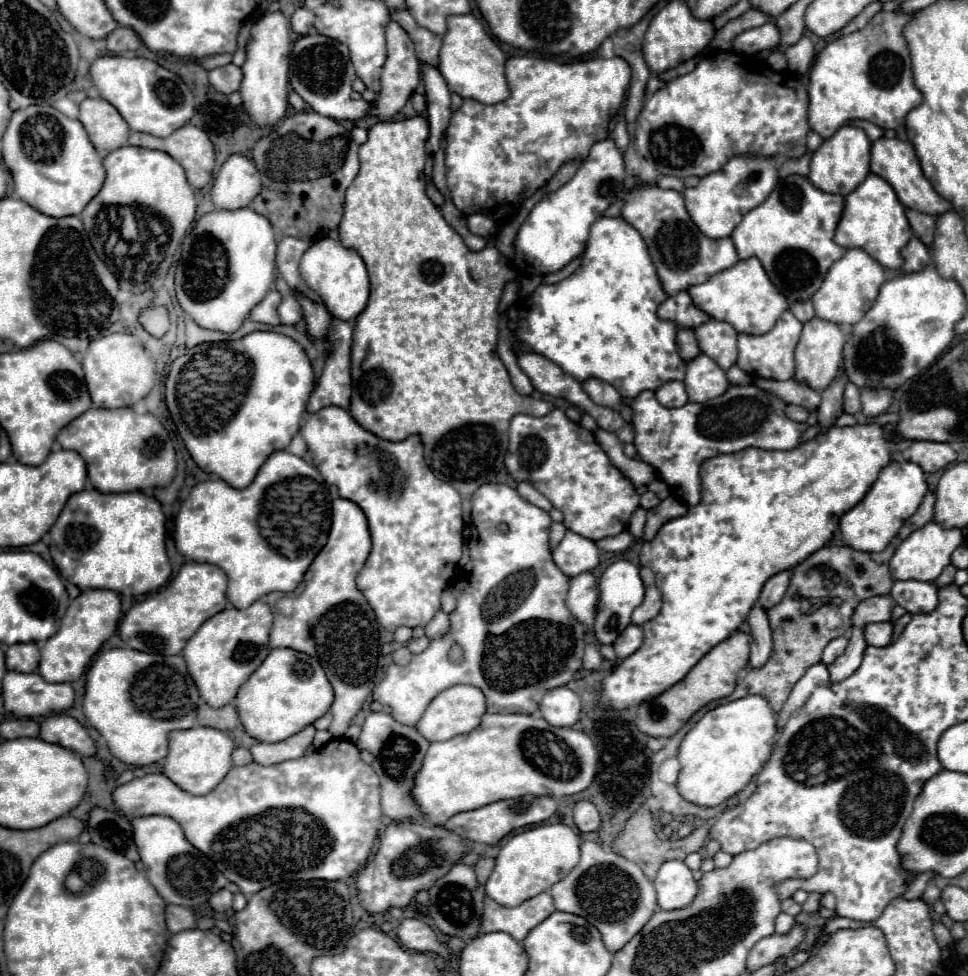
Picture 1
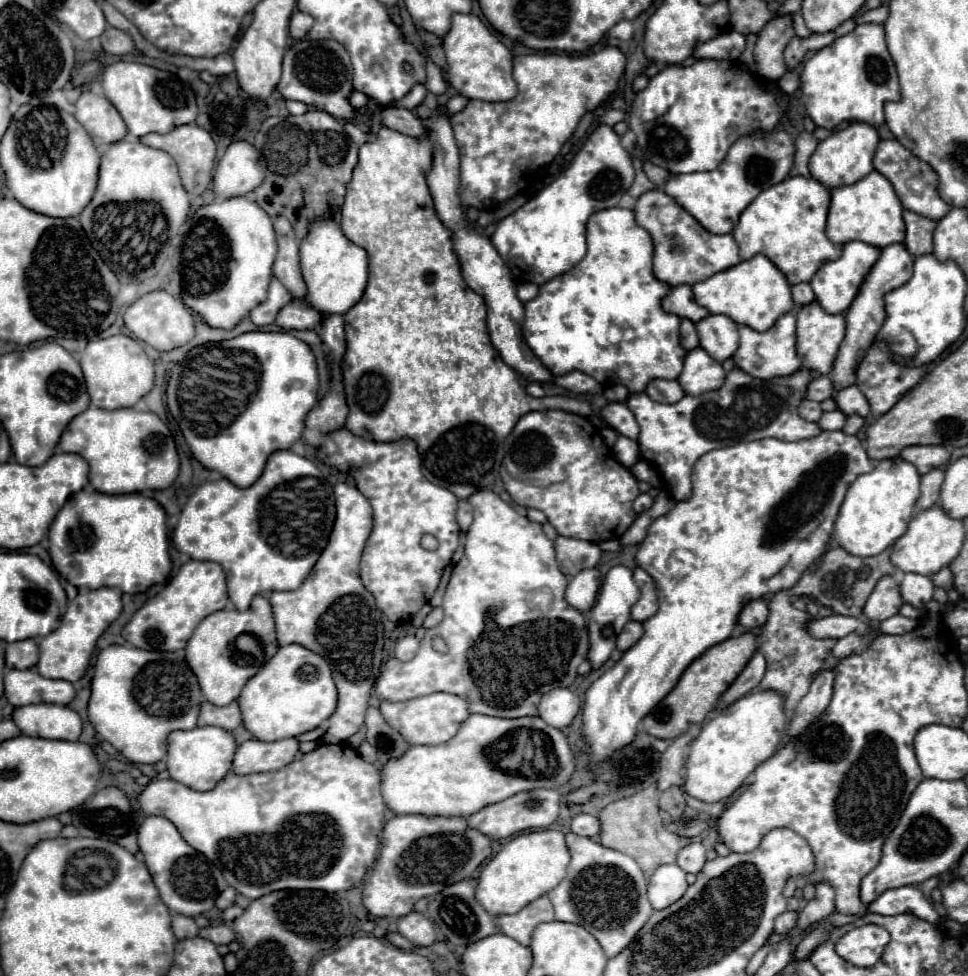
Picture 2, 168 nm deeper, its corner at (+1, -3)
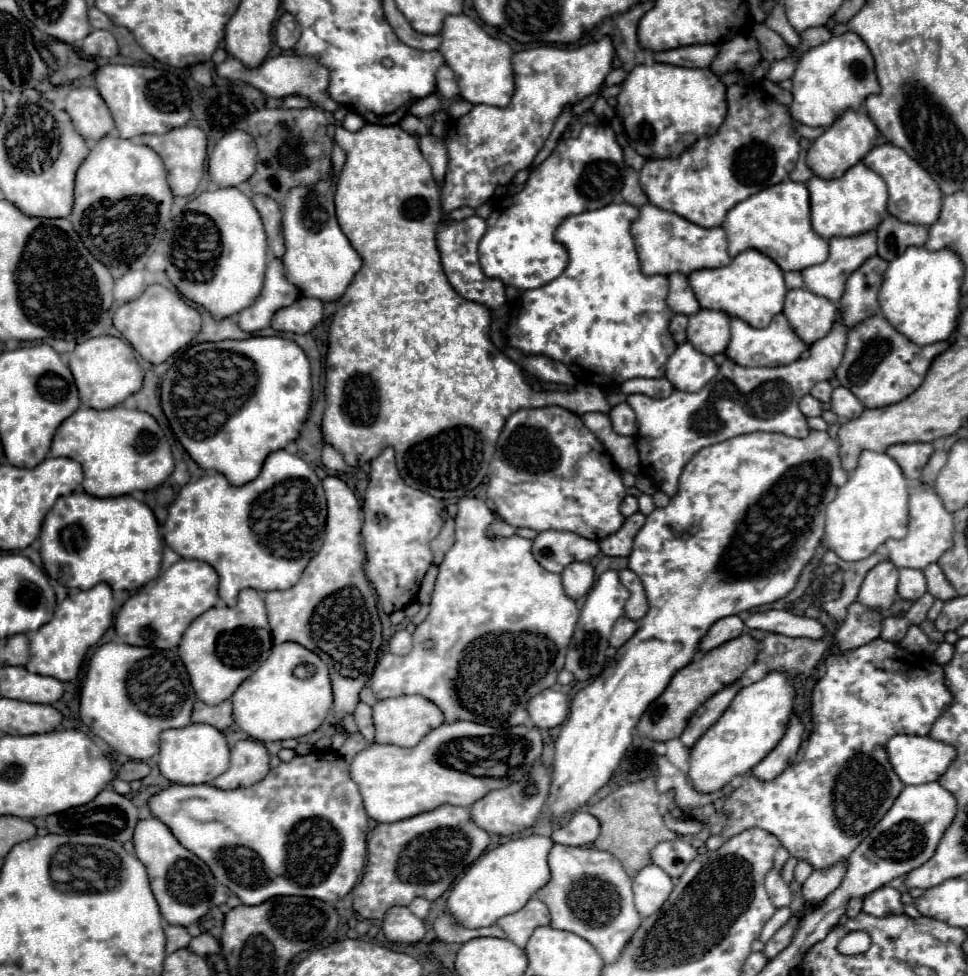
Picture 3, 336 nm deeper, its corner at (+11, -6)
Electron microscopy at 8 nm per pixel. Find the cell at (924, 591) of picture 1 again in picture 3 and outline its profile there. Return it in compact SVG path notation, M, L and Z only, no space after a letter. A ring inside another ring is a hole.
M900 568L898 596L904 600L918 600L926 592L926 576L922 570Z

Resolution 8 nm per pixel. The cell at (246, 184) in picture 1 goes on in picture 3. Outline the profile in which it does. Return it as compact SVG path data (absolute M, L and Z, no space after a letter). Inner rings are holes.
M244 130L224 134L208 160L208 172L216 186L240 186L252 176L256 164L256 142Z

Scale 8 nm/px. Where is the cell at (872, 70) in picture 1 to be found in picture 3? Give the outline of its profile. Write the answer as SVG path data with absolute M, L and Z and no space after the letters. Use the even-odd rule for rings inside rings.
M844 32L832 36L828 42L808 50L792 76L792 104L790 114L794 120L806 126L828 128L844 110L858 110L868 94L878 94L880 86L876 82L874 58L862 38L854 32Z

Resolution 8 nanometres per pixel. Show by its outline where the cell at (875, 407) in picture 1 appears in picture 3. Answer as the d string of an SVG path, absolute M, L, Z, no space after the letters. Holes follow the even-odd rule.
M876 314L862 320L848 332L848 344L840 368L836 370L838 382L848 388L866 408L890 406L904 400L924 380L932 360L950 346L948 340L918 346L902 336L884 316Z

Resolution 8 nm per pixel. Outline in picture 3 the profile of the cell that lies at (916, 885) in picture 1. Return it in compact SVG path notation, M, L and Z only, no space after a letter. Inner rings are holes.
M878 888L870 892L864 898L864 912L872 916L888 916L888 914L902 914L902 902L900 902L900 892L894 888Z

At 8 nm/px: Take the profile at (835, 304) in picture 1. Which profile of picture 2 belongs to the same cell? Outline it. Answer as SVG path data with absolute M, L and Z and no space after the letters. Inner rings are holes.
M850 241L844 245L844 251L842 251L842 257L836 259L836 261L830 261L830 263L824 263L814 279L810 281L812 285L812 291L816 295L816 301L820 303L820 307L826 311L826 313L832 313L832 315L838 315L838 313L844 313L852 301L856 299L864 279L868 277L870 269L874 267L874 263L878 261L880 257L880 249L878 247L872 247L868 243L862 243L862 241Z

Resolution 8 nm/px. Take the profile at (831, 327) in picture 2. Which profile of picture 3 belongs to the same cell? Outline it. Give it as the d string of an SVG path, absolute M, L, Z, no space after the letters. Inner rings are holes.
M806 288L788 290L784 302L784 314L792 322L792 328L804 342L812 344L816 338L824 338L832 328L832 314L836 314L836 304L824 296L812 294Z

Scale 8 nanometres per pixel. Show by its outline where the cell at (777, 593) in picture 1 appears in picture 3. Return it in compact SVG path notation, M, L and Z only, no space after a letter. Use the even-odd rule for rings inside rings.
M728 616L718 620L708 632L706 636L700 640L700 652L708 652L728 640L738 638L744 632L744 622L738 616Z

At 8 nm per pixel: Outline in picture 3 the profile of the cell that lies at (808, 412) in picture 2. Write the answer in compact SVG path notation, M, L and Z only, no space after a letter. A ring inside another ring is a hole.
M806 394L802 400L800 400L800 410L804 416L820 416L822 414L822 402L816 400L814 396Z

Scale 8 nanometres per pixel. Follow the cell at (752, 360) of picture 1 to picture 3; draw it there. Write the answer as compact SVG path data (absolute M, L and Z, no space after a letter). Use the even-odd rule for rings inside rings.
M776 314L768 328L752 328L740 318L732 318L732 338L726 348L726 356L732 358L740 366L784 366L792 364L800 358L800 354L808 350L808 344L798 338L792 330L788 318L784 314Z

